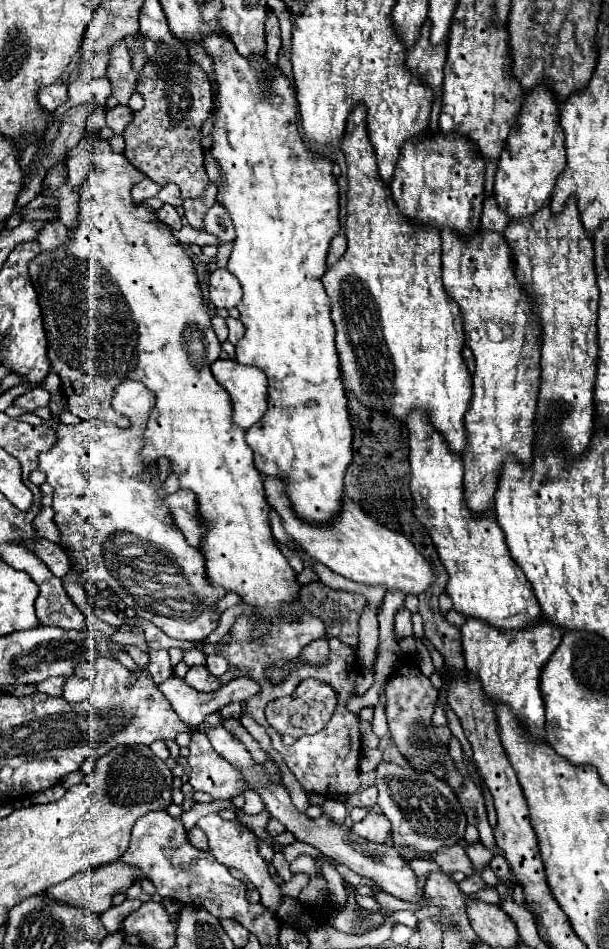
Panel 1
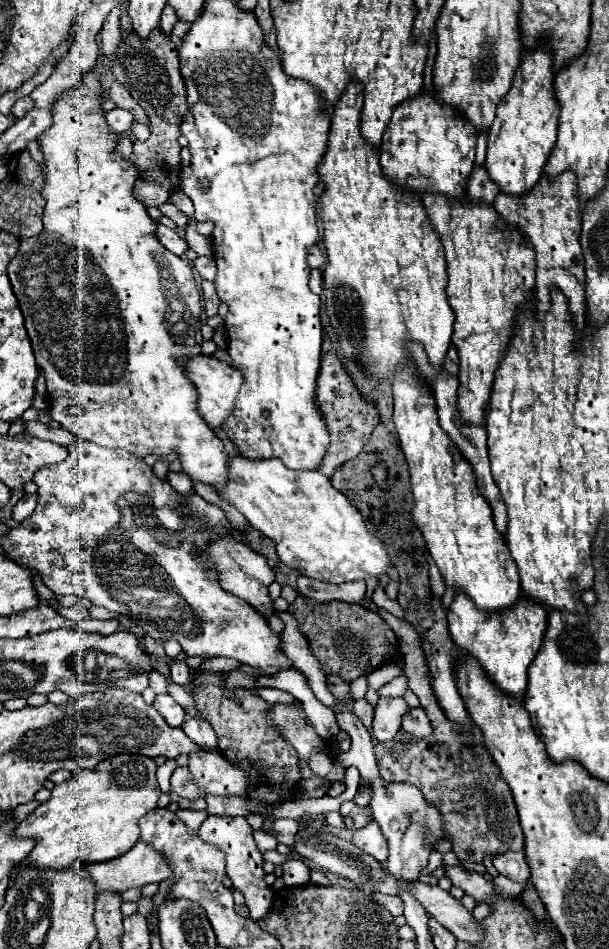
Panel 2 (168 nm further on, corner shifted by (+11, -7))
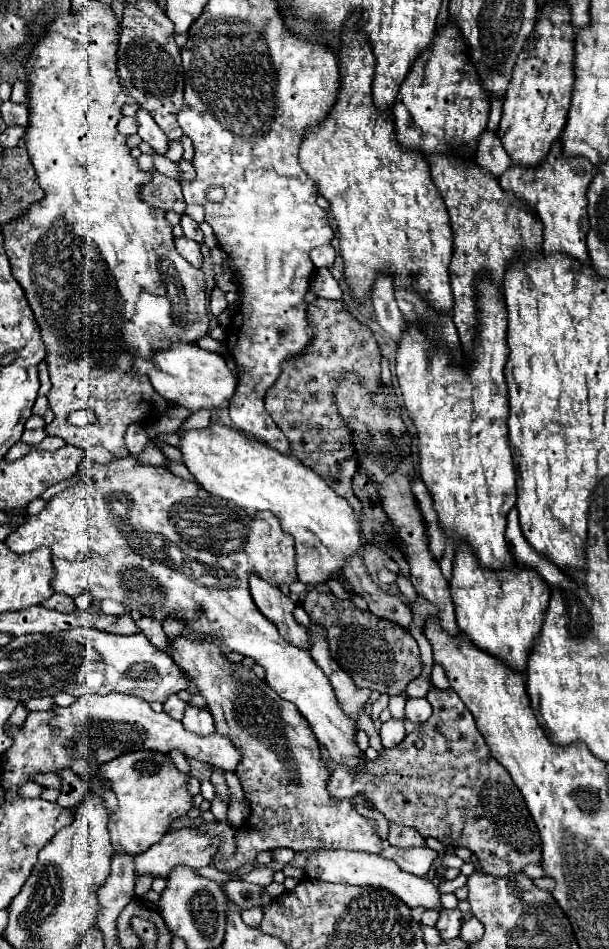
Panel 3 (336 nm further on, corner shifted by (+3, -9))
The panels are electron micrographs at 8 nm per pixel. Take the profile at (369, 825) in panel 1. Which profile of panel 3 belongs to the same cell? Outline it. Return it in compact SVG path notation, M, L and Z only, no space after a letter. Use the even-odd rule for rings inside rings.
M387 846L381 852L383 858L391 858L399 864L401 870L411 872L415 876L427 876L433 860L439 856L435 850L427 848L427 846L419 846L419 848L395 848L395 846Z

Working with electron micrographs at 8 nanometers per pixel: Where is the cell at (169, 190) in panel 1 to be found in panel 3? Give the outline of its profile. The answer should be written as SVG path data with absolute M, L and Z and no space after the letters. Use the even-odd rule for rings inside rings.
M183 214L183 218L181 218L181 228L183 228L187 238L203 244L203 232L199 230L199 224L195 220L191 220L187 214Z

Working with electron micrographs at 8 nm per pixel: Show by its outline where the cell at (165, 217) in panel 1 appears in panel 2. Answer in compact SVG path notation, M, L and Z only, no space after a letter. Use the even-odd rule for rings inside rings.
M157 224L157 232L155 232L155 234L157 234L159 242L161 242L169 252L181 256L181 254L187 250L185 240L183 240L175 230L171 230L171 228L163 226L163 224Z

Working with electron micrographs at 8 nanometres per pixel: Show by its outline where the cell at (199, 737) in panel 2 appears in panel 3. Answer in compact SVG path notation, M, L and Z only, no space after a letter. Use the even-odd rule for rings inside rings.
M187 706L181 724L185 726L185 730L195 732L199 736L207 736L207 734L215 732L213 716L209 714L209 710L203 710L203 708L197 708L197 706Z

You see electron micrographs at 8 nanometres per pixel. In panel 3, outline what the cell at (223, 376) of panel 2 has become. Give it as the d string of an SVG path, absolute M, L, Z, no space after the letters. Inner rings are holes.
M175 342L167 350L157 350L151 360L135 358L133 372L145 374L163 398L167 398L169 402L177 402L179 406L185 406L193 412L201 408L221 408L229 402L237 388L237 378L229 372L221 354L185 342Z

